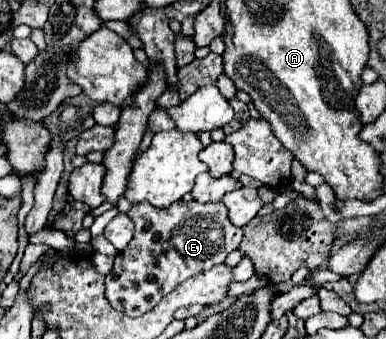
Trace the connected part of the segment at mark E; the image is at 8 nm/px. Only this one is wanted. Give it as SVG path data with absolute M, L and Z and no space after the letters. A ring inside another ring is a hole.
M177 201L167 209L157 209L151 203L135 203L127 215L135 223L135 235L125 251L117 253L111 273L105 277L105 295L113 309L129 317L151 311L181 281L223 263L243 239L243 231L229 221L227 207L221 201Z

